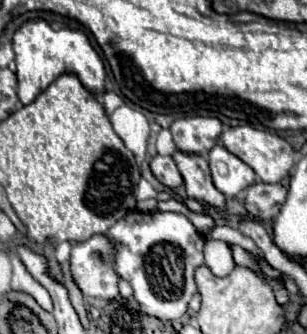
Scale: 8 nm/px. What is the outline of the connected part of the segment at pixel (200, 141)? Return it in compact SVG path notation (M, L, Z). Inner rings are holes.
M209 116L179 118L171 124L177 148L187 154L207 154L217 144L219 132L223 132L221 122Z

